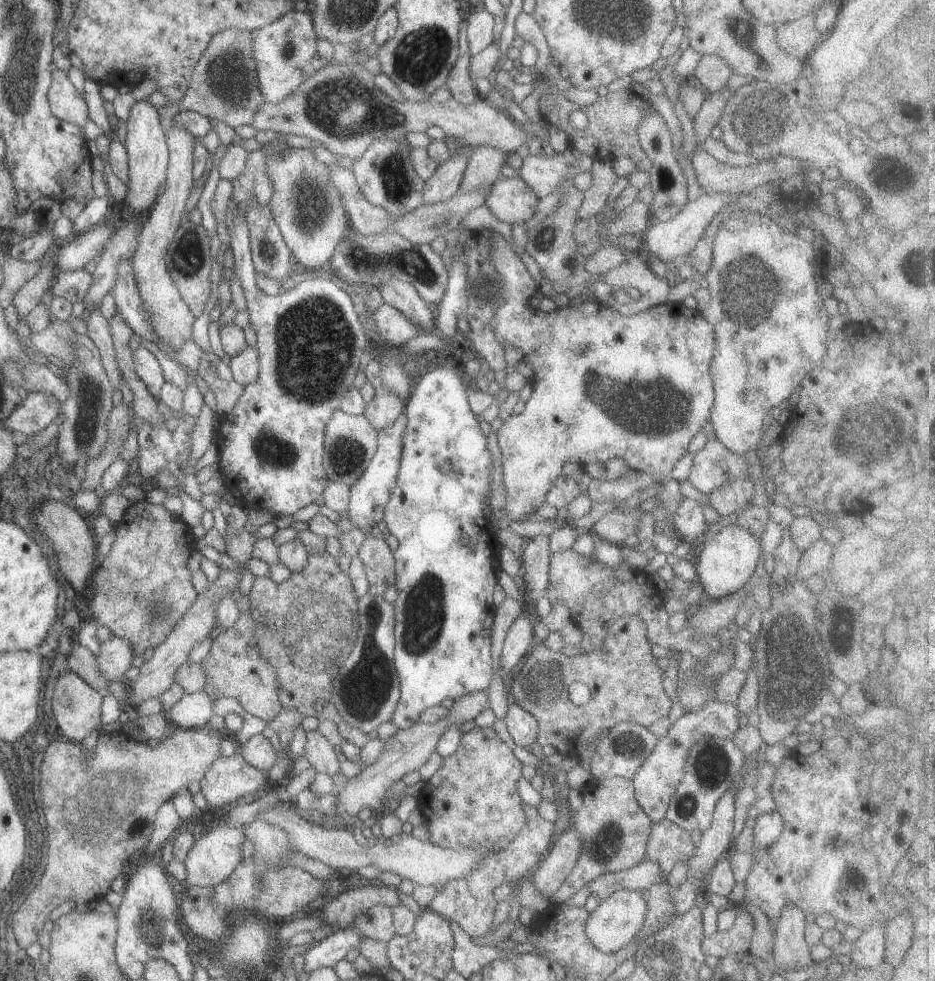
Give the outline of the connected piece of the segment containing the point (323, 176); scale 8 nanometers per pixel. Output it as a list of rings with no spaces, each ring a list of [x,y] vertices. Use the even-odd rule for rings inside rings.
[[[276,134],[263,146],[266,146],[265,172],[272,188],[266,205],[293,262],[302,266],[304,273],[324,267],[337,243],[349,229],[340,194],[329,180],[328,168],[315,159],[308,148],[288,147],[283,135]]]

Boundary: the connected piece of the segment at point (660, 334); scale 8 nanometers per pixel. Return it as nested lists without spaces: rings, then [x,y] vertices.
[[[490,232],[490,251],[488,259],[493,268],[500,276],[499,292],[501,294],[501,303],[495,309],[490,327],[493,332],[494,339],[505,347],[515,347],[523,352],[523,358],[531,364],[533,375],[530,380],[532,391],[525,401],[522,412],[517,415],[509,415],[496,430],[496,442],[501,460],[501,479],[504,486],[505,495],[505,511],[502,520],[523,522],[528,527],[535,524],[535,521],[527,523],[525,515],[535,517],[535,510],[544,502],[545,493],[549,490],[555,478],[560,475],[561,466],[565,462],[577,462],[581,467],[591,464],[592,462],[603,462],[611,457],[619,457],[633,471],[641,471],[659,478],[660,481],[674,477],[677,460],[686,454],[687,444],[693,438],[693,434],[697,432],[697,428],[701,430],[701,426],[707,422],[709,418],[709,408],[713,402],[713,392],[711,392],[711,380],[707,374],[707,366],[713,354],[713,326],[711,326],[695,309],[688,309],[681,303],[672,303],[665,301],[660,305],[649,307],[642,311],[636,311],[628,315],[618,314],[612,307],[595,300],[583,301],[580,303],[569,303],[562,307],[555,307],[549,312],[540,311],[532,301],[537,297],[537,285],[533,278],[529,275],[527,269],[516,254],[514,248],[505,242],[503,236]]]

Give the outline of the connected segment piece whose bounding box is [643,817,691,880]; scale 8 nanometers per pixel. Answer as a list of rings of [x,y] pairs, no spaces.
[[[663,817],[649,829],[643,861],[657,864],[665,880],[676,862],[686,864],[689,856],[683,854],[683,849],[688,843],[691,846],[690,842],[689,832]]]

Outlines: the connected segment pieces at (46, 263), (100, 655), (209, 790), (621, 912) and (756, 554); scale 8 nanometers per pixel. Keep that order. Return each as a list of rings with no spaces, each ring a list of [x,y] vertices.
[[[45,253],[38,261],[38,271],[25,284],[13,292],[12,305],[18,320],[24,319],[34,306],[40,303],[44,292],[49,290],[54,276],[59,271],[54,264],[54,256]]]
[[[112,636],[100,644],[97,652],[97,670],[107,682],[124,681],[125,672],[132,666],[133,650],[127,640]]]
[[[235,751],[232,756],[220,756],[211,762],[199,780],[199,792],[207,801],[210,812],[223,806],[232,806],[245,795],[255,796],[266,783],[266,772],[249,766]]]
[[[630,889],[617,890],[599,901],[594,910],[588,913],[584,925],[585,936],[596,950],[603,953],[615,952],[634,940],[644,924],[646,912],[647,906],[641,892]]]
[[[726,522],[708,541],[699,541],[696,549],[698,562],[694,569],[703,596],[709,599],[727,597],[757,576],[762,558],[760,545],[760,540],[752,534],[734,523]]]

